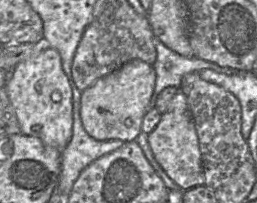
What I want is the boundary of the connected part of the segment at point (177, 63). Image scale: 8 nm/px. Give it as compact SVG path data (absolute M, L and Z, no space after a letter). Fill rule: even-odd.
M162 41L160 42L163 44L163 46L165 46L170 52L172 52L175 55L169 55L169 62L165 64L165 67L158 67L158 69L155 69L155 62L153 65L151 65L156 73L156 83L155 83L154 92L152 94L147 111L149 111L151 108L155 106L157 97L164 88L169 87L169 86L179 87L181 85L182 78L188 73L194 73L194 72L199 73L200 71L204 69L211 69L216 72L225 73L225 74L232 74L234 72L240 72L235 69L221 67L215 63L208 62L201 58L182 56L176 53L175 51L171 50L170 48L168 48Z

